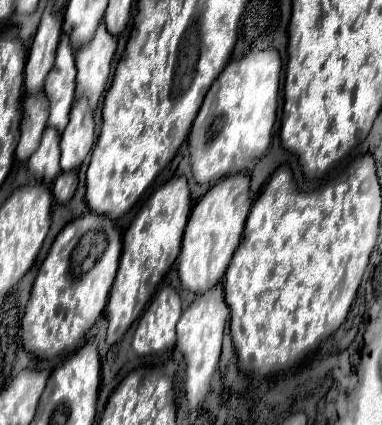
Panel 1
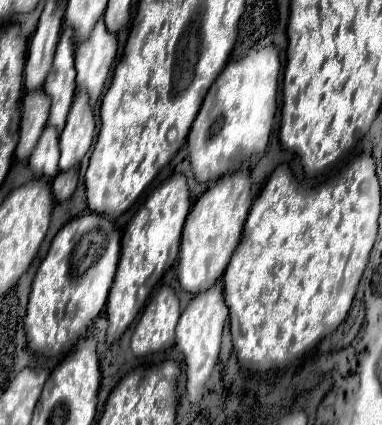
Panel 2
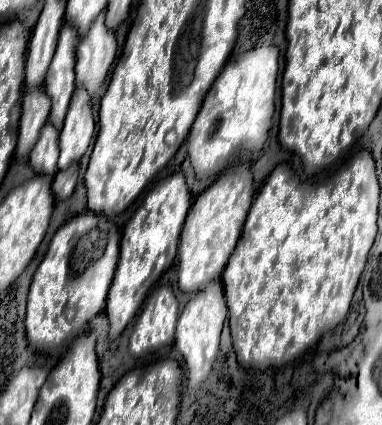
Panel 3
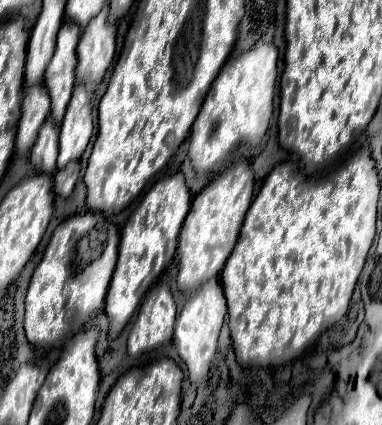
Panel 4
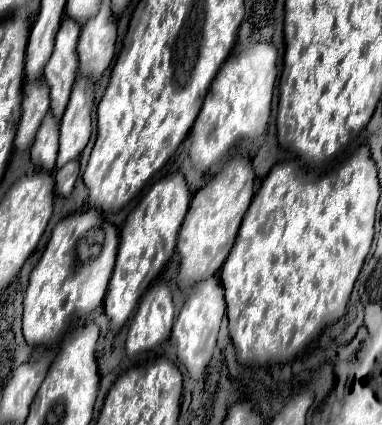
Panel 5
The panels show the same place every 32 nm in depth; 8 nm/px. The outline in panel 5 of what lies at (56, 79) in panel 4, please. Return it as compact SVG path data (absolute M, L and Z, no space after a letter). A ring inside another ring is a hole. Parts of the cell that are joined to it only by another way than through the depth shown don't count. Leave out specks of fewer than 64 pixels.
M64 18L56 36L56 46L50 62L44 68L44 80L50 88L50 110L60 122L64 108L70 100L72 84L76 80L76 40L80 36L80 26L74 20Z

